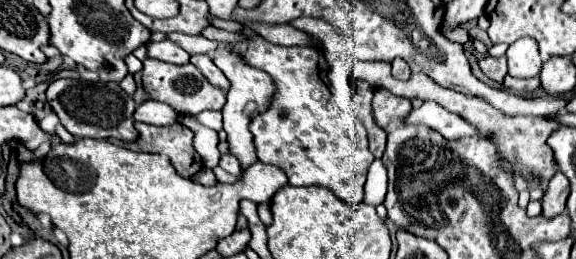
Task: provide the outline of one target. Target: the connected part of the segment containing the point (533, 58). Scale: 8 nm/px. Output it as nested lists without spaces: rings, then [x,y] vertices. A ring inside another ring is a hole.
[[[529,37],[519,39],[509,45],[507,61],[509,61],[511,77],[529,79],[529,77],[537,77],[541,71],[541,57],[537,51],[537,43]]]

